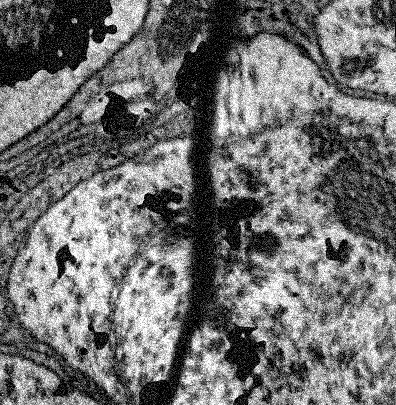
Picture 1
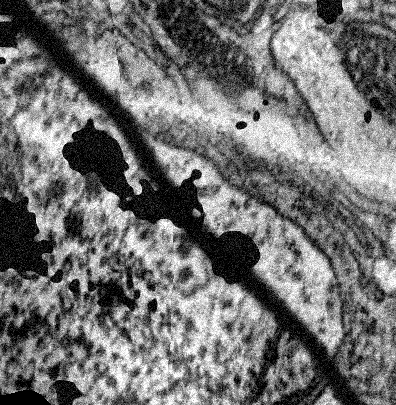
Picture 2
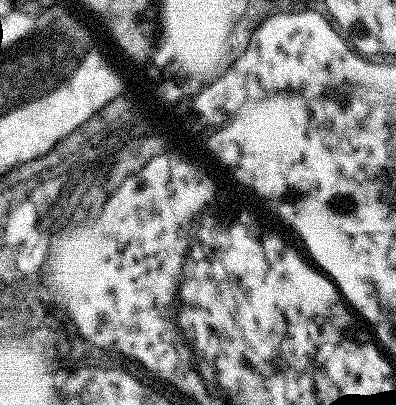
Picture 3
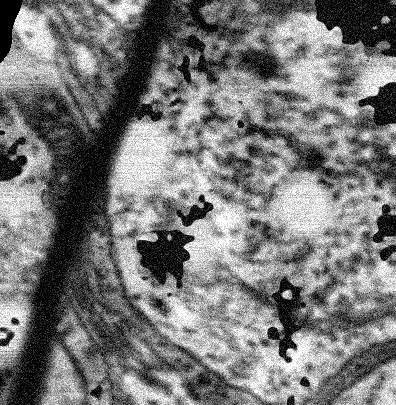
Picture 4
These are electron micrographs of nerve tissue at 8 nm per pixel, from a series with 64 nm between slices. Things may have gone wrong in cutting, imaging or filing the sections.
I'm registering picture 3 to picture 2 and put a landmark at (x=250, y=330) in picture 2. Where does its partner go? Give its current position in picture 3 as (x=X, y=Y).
(x=210, y=314)

